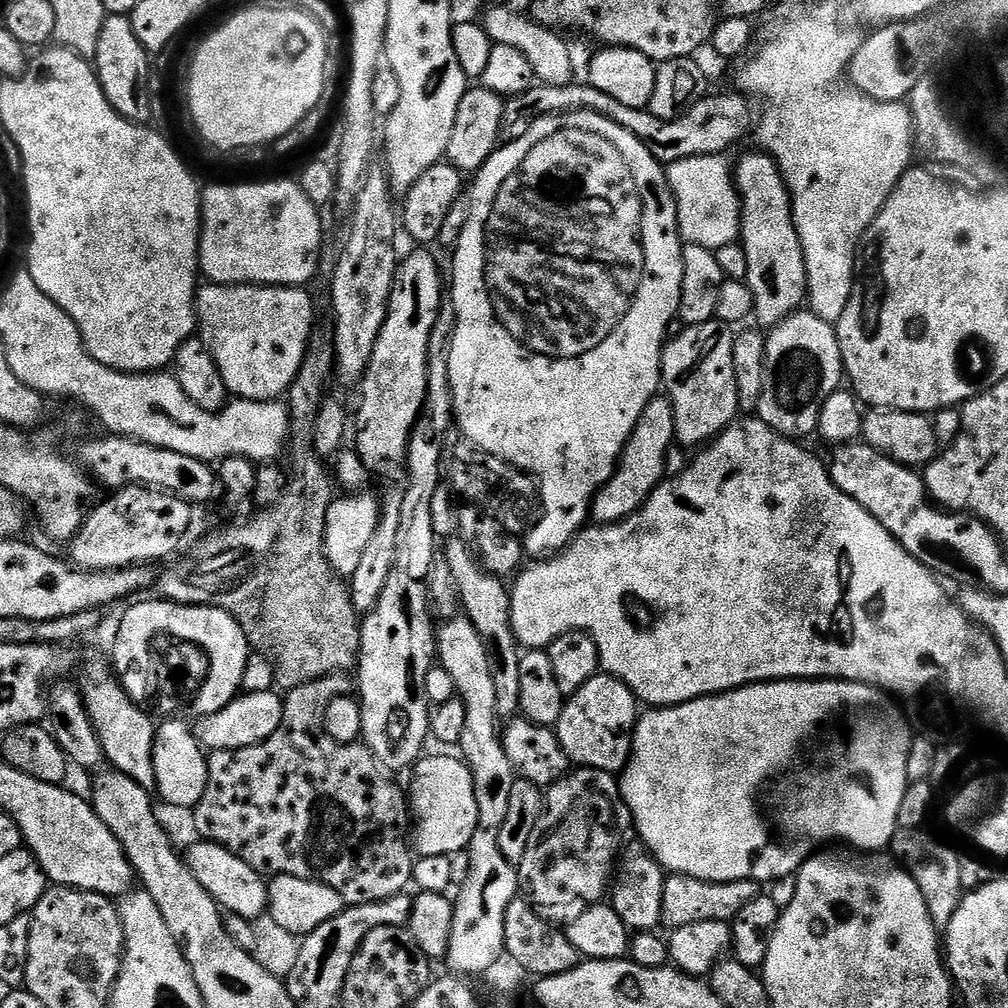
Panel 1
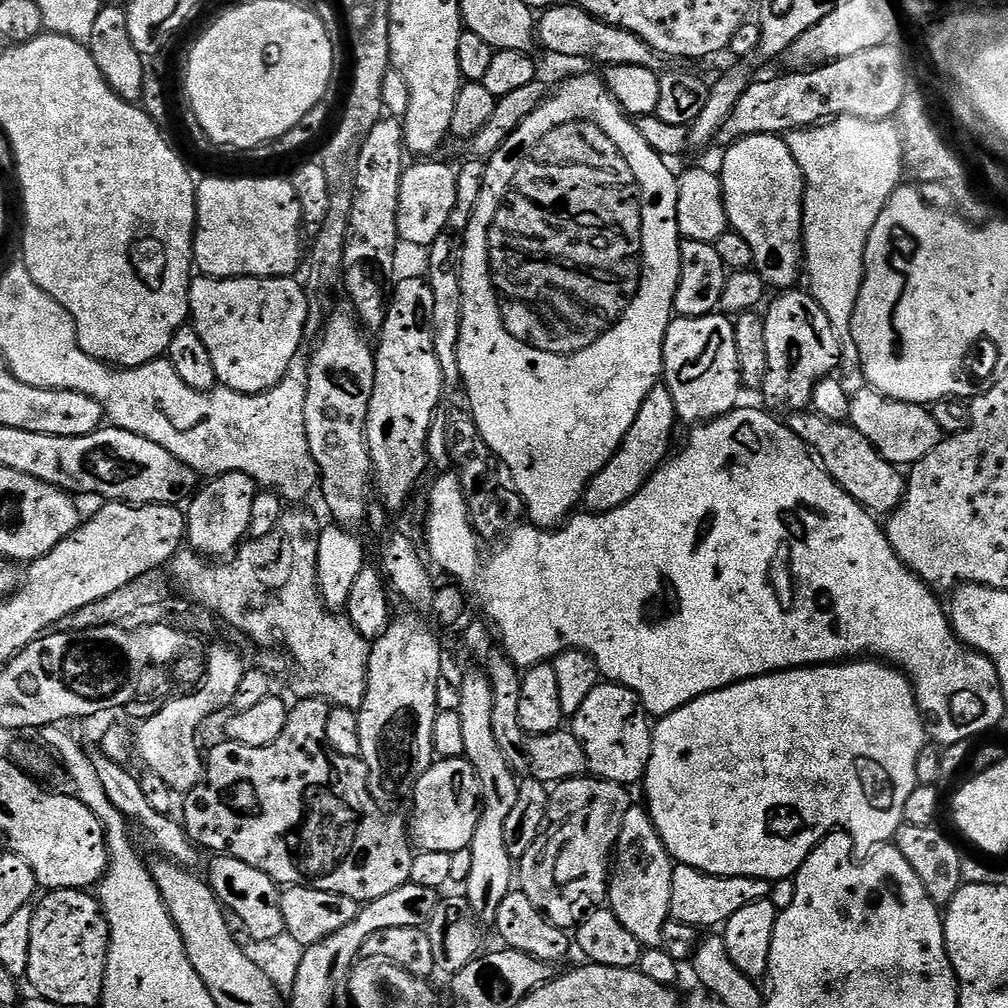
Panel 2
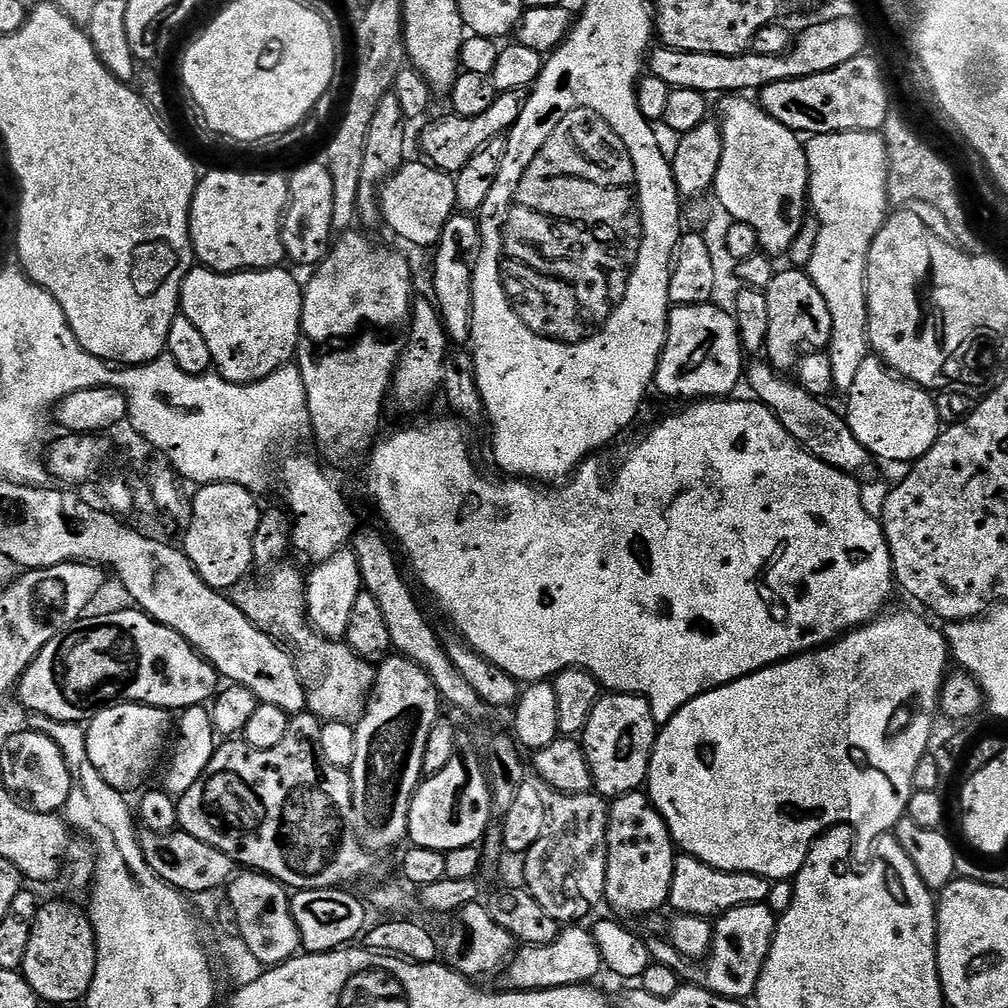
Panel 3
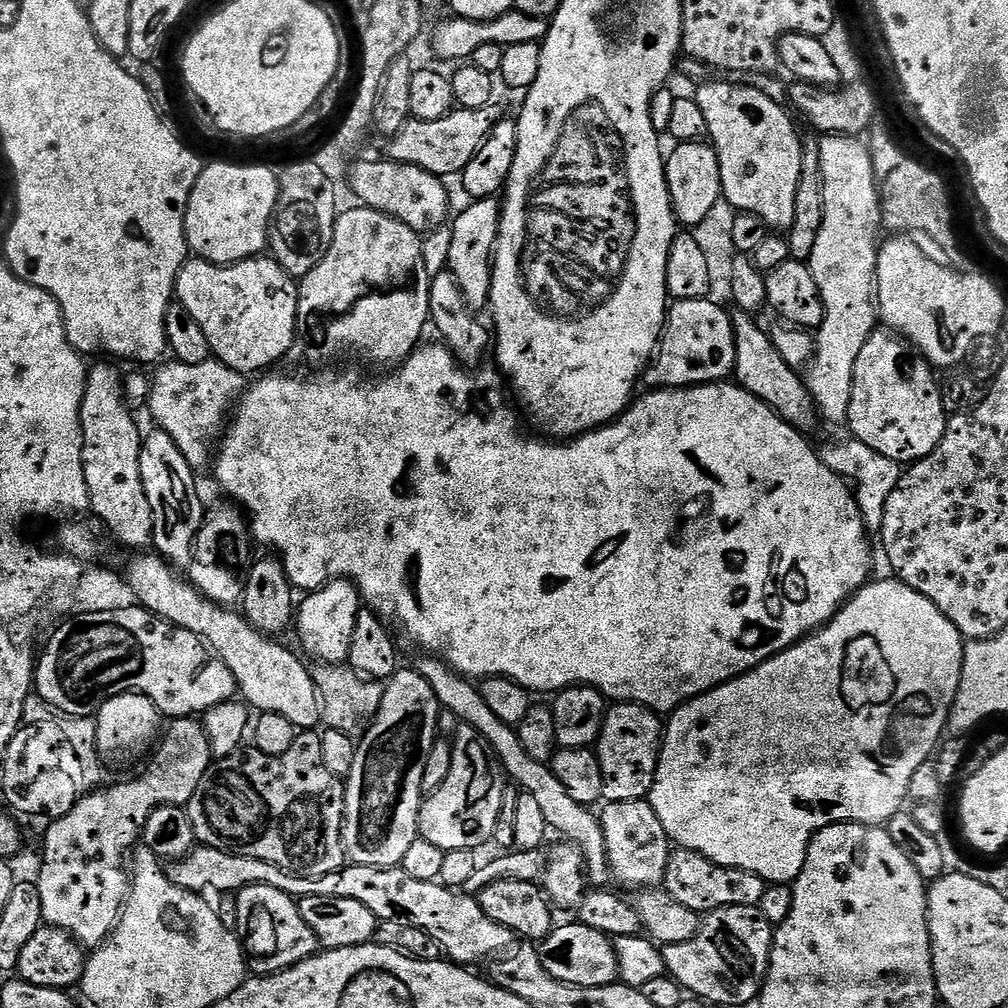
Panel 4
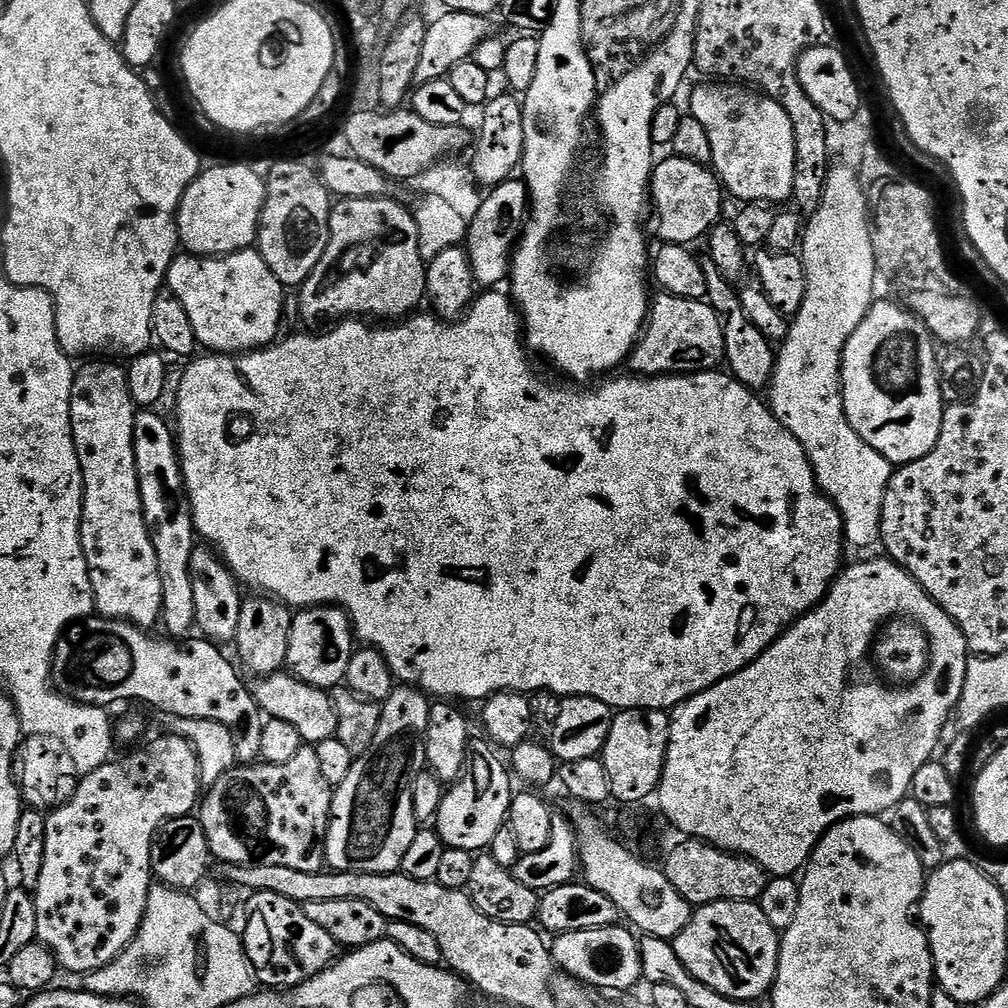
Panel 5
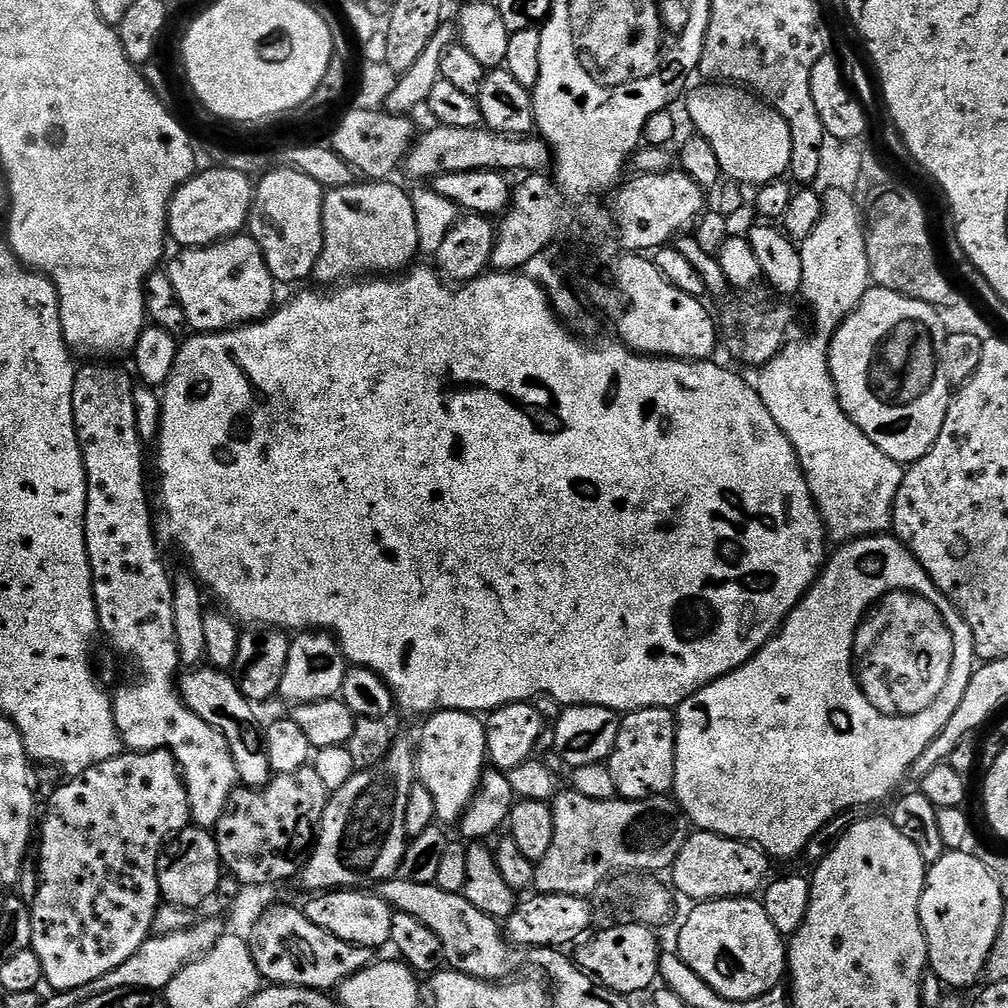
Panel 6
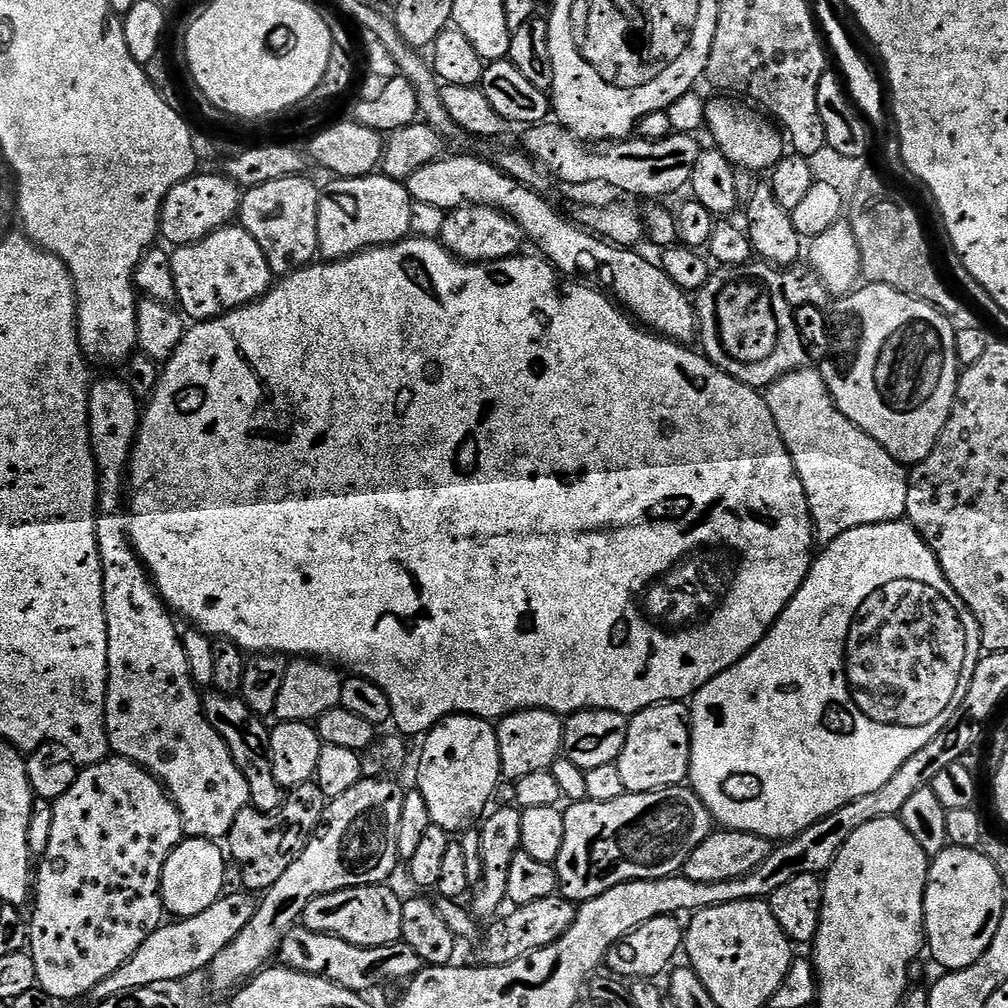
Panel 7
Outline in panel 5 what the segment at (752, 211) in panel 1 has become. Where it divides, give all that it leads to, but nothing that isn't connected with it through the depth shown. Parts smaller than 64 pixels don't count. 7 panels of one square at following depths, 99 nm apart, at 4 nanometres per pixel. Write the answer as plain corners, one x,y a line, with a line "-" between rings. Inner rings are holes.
700,82
692,92
690,114
702,122
706,138
710,138
712,151
711,167
720,178
721,185
729,197
737,196
740,202
759,202
769,206
780,206
783,200
792,200
796,159
794,158
794,126
778,102
770,97
741,86
736,82

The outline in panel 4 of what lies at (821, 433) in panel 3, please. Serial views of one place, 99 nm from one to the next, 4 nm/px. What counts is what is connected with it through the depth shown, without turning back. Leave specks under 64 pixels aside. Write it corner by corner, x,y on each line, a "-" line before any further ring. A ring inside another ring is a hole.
739,310
731,313
734,329
734,346
736,347
735,383
754,394
763,404
769,404
787,424
798,431
808,434
818,421
816,405
812,403
812,395
803,379
798,377
797,369
786,366
782,354
774,346
771,335
755,324
753,315

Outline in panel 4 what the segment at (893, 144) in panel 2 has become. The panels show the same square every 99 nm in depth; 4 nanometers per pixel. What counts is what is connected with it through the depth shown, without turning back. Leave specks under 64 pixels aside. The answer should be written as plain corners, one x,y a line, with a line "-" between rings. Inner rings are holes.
825,135
820,140
820,169
824,183
824,217
818,242
806,262
818,282
824,317
814,341
816,350
806,369
806,385
821,417
847,421
854,386
854,362
878,328
876,302
876,227
881,227
880,196
872,173
867,143
851,136

